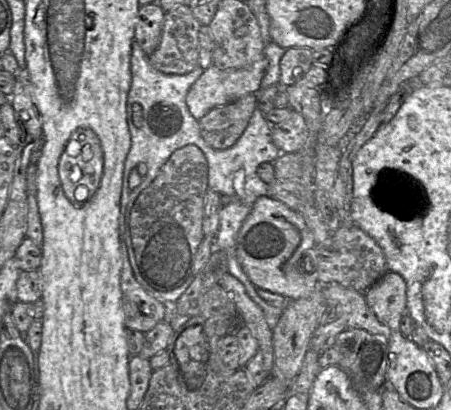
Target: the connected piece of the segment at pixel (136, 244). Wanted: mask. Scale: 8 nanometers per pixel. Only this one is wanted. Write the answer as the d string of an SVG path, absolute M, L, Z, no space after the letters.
M189 144L174 151L157 177L137 197L130 213L129 229L135 260L145 282L158 291L180 287L190 276L197 249L204 239L203 217L208 187L208 162L204 153Z

